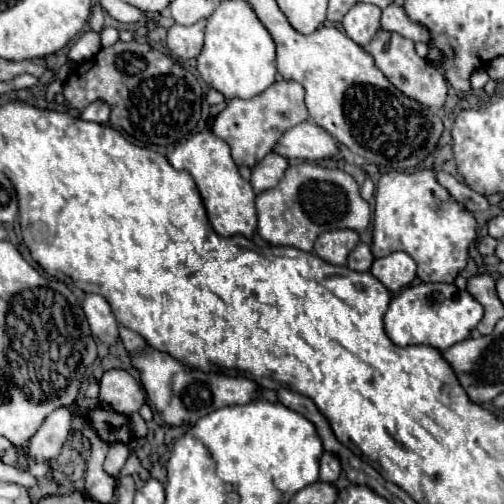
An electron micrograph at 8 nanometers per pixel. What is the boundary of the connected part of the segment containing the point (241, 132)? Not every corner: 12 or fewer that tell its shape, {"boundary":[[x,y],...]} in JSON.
{"boundary":[[280,79],[252,99],[230,99],[212,133],[236,165],[272,153],[304,123],[304,87]]}

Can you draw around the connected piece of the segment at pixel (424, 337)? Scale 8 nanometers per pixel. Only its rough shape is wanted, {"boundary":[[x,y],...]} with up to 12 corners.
{"boundary":[[456,285],[402,289],[384,317],[396,345],[470,337],[482,305]]}

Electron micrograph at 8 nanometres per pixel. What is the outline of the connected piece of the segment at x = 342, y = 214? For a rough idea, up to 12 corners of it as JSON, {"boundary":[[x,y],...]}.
{"boundary":[[284,171],[256,195],[258,235],[312,251],[364,231],[370,205],[346,171]]}

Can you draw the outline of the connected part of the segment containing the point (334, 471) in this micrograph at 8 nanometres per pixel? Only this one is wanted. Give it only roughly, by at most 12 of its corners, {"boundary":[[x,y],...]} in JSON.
{"boundary":[[324,453],[320,481],[334,483],[342,467],[338,457]]}

